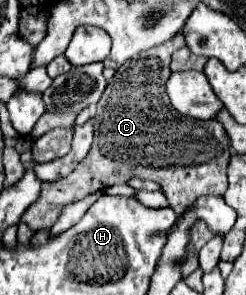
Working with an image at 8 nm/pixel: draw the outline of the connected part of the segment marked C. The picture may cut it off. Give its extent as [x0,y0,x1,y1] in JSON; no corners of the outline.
[22,33,230,231]

